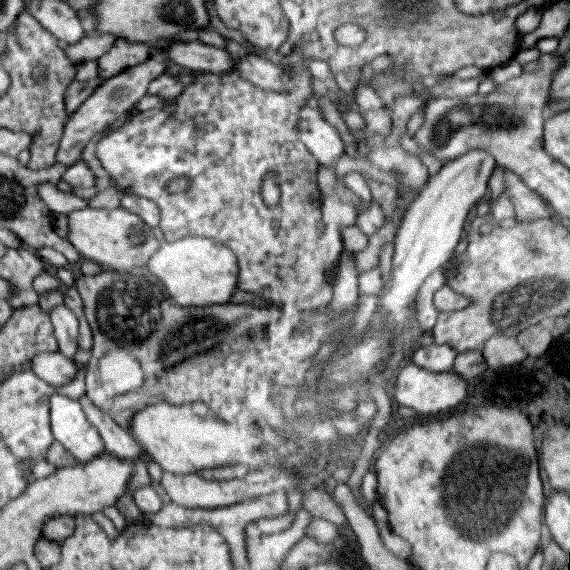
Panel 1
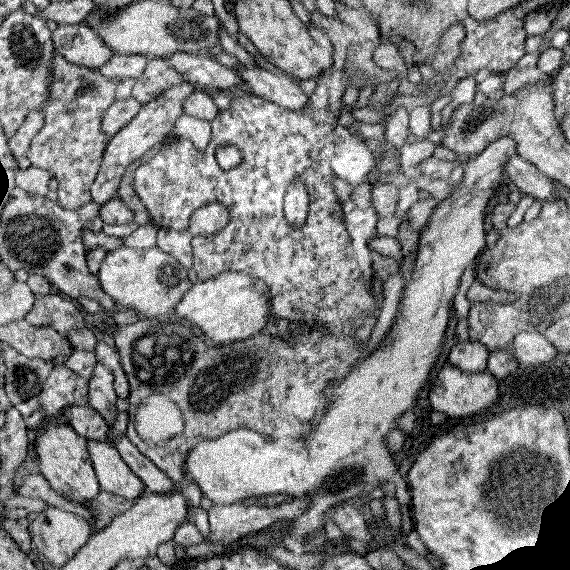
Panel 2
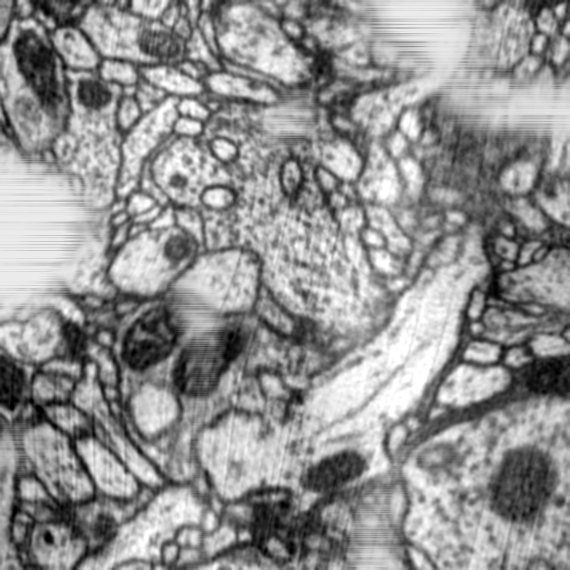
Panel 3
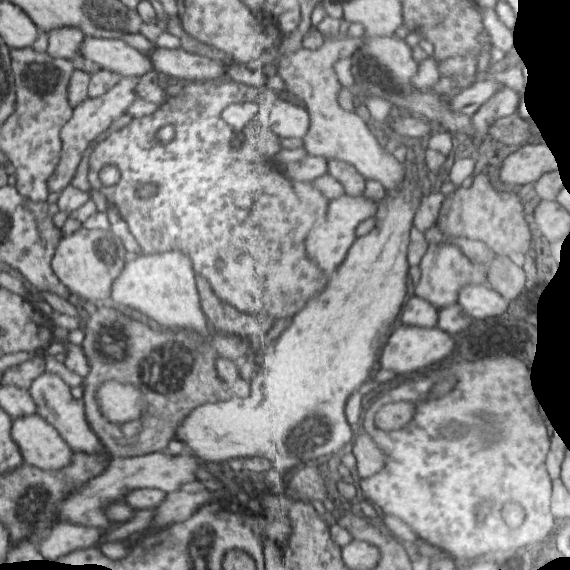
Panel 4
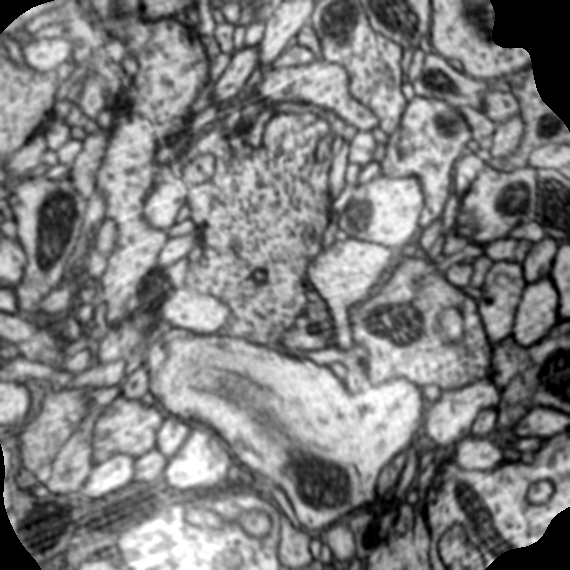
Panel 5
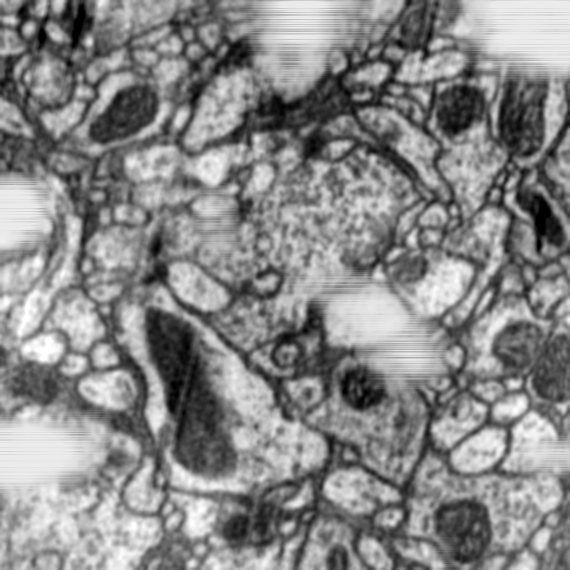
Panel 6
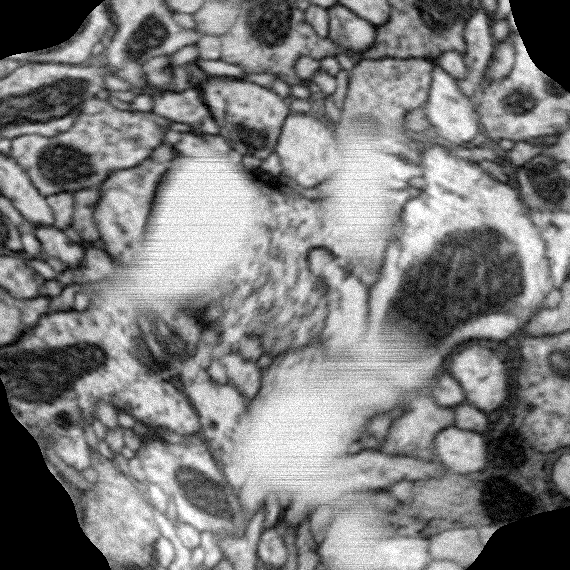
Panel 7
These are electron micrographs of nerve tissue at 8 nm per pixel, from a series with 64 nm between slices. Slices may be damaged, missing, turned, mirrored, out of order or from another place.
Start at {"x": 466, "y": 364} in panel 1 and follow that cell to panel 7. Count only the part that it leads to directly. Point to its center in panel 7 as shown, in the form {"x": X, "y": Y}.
{"x": 469, "y": 417}

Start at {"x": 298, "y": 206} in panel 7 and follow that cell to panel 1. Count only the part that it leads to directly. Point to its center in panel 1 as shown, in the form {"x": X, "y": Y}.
{"x": 227, "y": 131}

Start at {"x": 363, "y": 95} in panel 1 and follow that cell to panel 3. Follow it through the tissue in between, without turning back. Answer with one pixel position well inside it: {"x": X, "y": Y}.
{"x": 396, "y": 146}

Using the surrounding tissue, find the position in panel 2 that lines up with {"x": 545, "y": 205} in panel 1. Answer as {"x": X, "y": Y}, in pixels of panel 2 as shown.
{"x": 568, "y": 192}

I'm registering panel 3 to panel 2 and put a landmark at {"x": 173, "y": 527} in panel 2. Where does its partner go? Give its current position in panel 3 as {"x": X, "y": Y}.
{"x": 176, "y": 530}

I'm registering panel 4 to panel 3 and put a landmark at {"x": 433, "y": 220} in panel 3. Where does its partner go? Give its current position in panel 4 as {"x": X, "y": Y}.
{"x": 384, "y": 151}

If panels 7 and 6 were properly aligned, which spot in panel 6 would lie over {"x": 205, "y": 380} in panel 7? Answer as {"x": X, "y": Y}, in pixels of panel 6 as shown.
{"x": 234, "y": 166}

